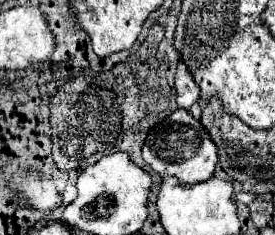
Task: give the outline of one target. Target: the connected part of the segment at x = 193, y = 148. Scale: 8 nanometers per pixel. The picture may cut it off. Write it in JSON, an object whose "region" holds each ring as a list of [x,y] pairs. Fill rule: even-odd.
{"region":[[[176,109],[166,117],[166,121],[148,133],[142,147],[142,159],[162,177],[178,177],[184,183],[200,183],[214,175],[218,165],[218,147],[198,119],[194,119],[186,109]]]}

